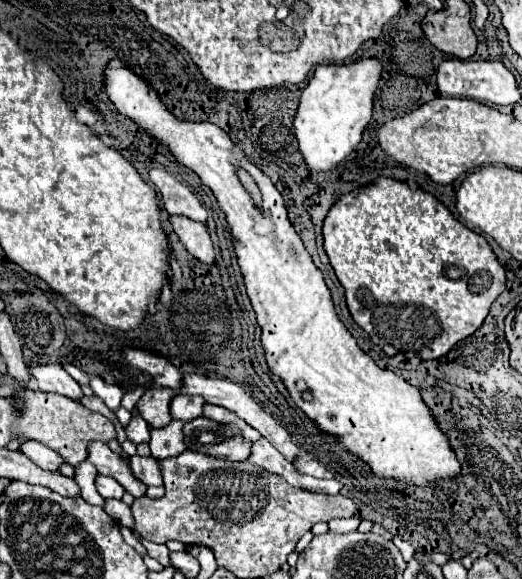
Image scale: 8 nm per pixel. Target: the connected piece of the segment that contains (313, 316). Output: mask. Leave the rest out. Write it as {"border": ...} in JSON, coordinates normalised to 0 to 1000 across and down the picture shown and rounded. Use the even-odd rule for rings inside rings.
{"border":[[[209,105],[197,119],[197,147],[201,161],[220,181],[220,188],[259,209],[282,233],[289,233],[301,247],[320,254],[331,271],[354,285],[358,292],[374,295],[381,309],[408,330],[408,337],[420,347],[423,364],[435,375],[439,399],[446,409],[446,427],[454,437],[454,454],[469,485],[473,509],[485,523],[492,558],[500,565],[500,599],[508,610],[508,623],[519,644],[527,644],[546,672],[554,675],[557,689],[565,699],[619,744],[630,751],[642,751],[653,769],[684,786],[692,796],[699,796],[711,810],[715,820],[734,824],[734,827],[757,827],[776,838],[791,841],[814,841],[833,831],[856,831],[856,827],[875,827],[883,820],[883,800],[872,789],[872,779],[860,769],[860,755],[841,741],[826,706],[814,699],[807,689],[803,675],[784,665],[768,648],[726,637],[707,613],[699,613],[688,599],[676,579],[661,568],[661,561],[649,554],[634,506],[619,485],[619,472],[603,461],[596,440],[588,437],[577,409],[565,402],[561,389],[554,385],[546,347],[538,333],[527,326],[519,309],[489,288],[466,257],[443,244],[443,237],[416,216],[408,212],[366,212],[366,209],[347,209],[339,206],[308,174],[308,164],[289,154],[270,133],[262,133],[236,105]],[[450,288],[466,288],[492,316],[504,337],[504,364],[489,361],[485,344],[477,333],[466,326],[466,320],[454,309]],[[584,655],[588,668],[600,679],[600,696],[588,696],[577,689],[573,675],[565,672],[565,658]]]}

